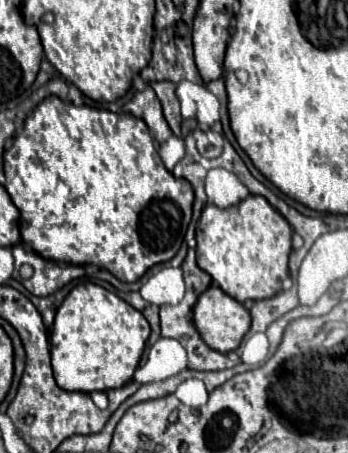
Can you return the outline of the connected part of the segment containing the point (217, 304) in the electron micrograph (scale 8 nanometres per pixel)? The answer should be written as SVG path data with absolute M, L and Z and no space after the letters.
M211 285L207 291L203 291L193 307L193 323L199 331L199 335L203 337L203 341L219 351L219 353L231 353L239 347L241 339L245 337L245 333L249 331L251 327L251 315L249 311L239 303L235 301L233 297L229 297L221 287L217 285Z

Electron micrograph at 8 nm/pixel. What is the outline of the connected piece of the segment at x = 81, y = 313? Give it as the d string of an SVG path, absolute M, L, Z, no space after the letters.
M79 283L77 287L71 289L71 293L57 309L51 331L51 365L57 385L65 391L85 391L85 393L123 387L127 381L131 381L135 367L141 361L147 337L149 337L149 323L137 309L133 309L115 293L95 283Z

